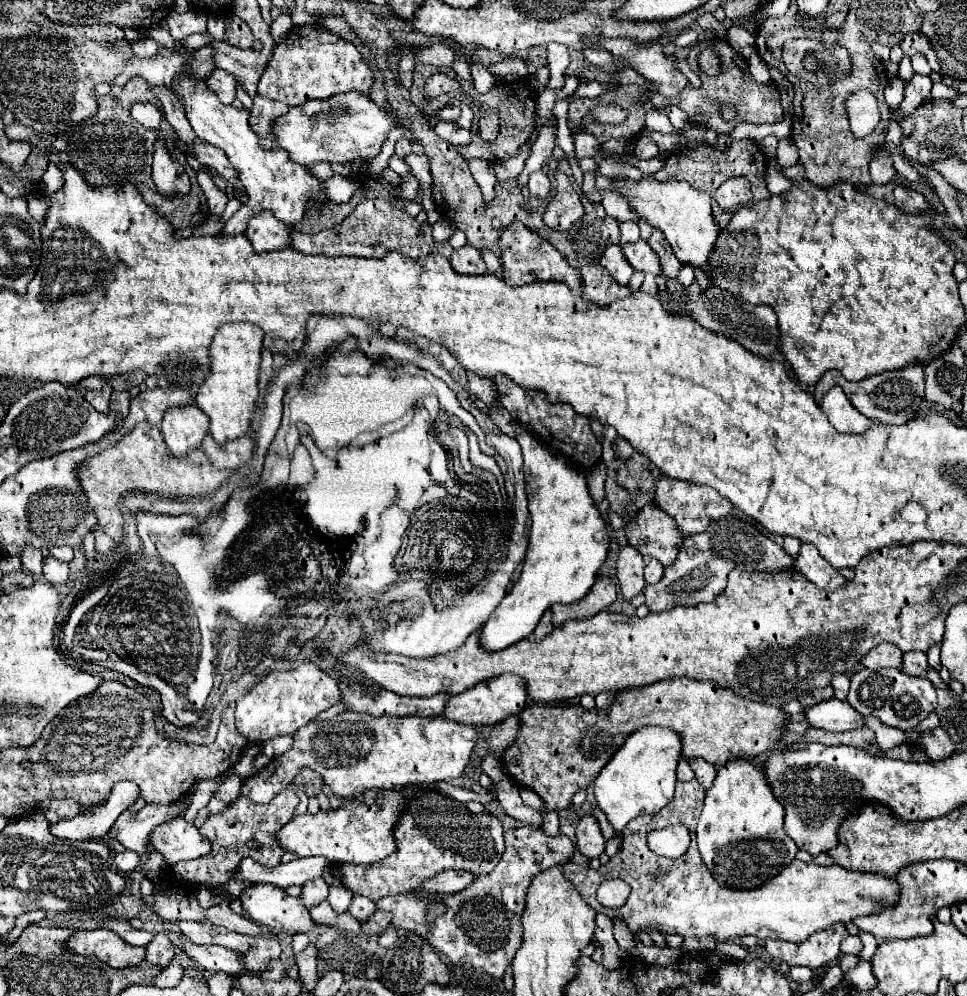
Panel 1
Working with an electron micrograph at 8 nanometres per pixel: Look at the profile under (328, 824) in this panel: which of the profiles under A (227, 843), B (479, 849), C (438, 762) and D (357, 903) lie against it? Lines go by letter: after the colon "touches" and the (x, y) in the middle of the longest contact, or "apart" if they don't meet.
A: touches (279, 829)
B: touches (392, 837)
C: touches (390, 789)
D: apart

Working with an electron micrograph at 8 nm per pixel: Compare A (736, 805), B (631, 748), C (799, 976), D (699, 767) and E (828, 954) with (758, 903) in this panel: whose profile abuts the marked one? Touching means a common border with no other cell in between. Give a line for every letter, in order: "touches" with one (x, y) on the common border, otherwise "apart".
A: touches (710, 870)
B: touches (653, 813)
C: apart
D: touches (700, 784)
E: touches (807, 937)

